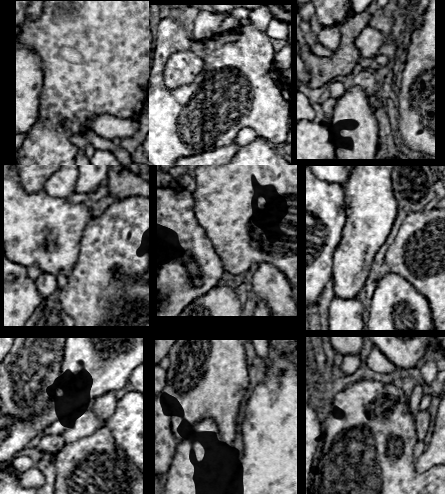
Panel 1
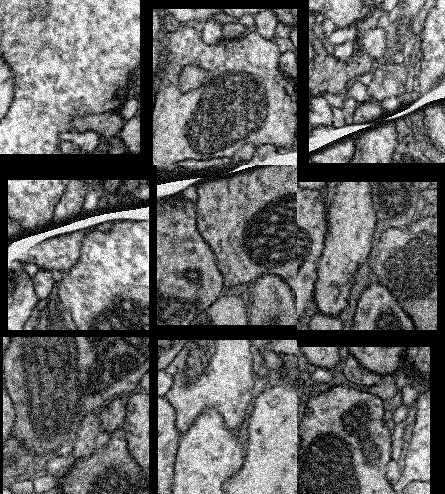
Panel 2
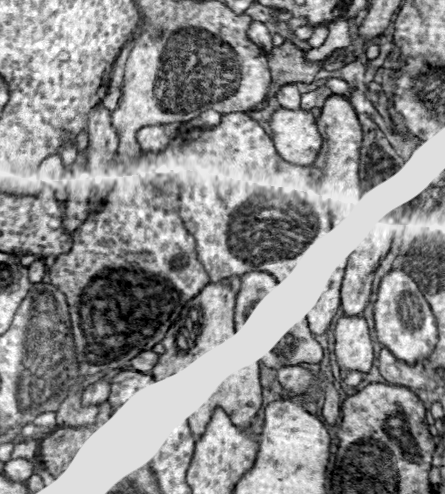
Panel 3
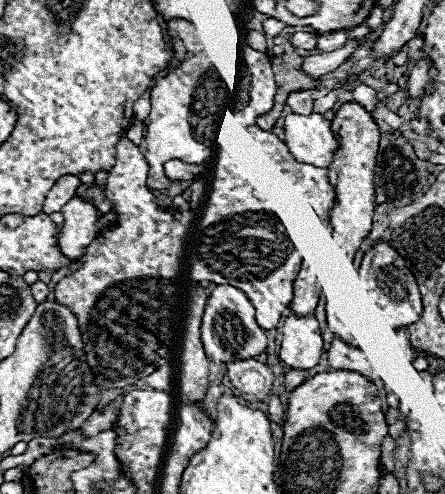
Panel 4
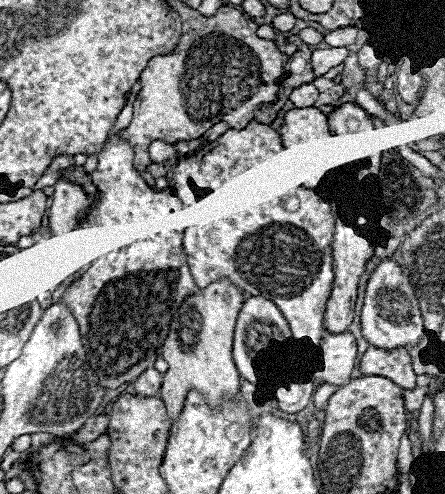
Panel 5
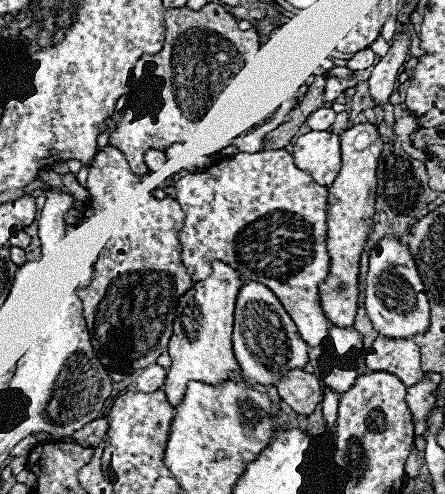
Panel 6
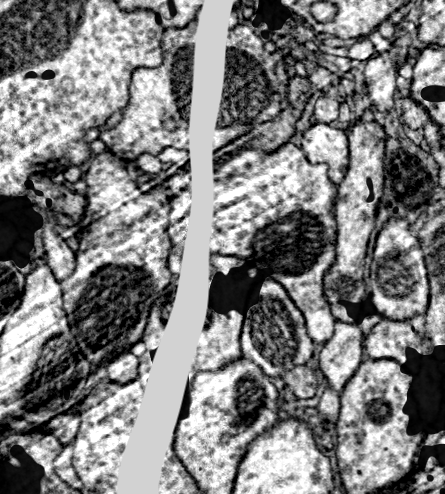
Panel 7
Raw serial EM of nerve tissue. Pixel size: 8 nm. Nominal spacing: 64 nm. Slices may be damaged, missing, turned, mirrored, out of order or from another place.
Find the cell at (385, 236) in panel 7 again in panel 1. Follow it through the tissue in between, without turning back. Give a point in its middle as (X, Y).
(401, 320)

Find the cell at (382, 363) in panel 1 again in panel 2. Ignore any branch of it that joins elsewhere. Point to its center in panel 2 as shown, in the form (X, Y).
(354, 370)

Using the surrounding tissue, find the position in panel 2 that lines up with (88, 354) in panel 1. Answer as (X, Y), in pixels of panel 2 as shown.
(97, 352)

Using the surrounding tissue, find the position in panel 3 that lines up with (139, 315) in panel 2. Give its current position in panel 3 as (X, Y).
(130, 289)

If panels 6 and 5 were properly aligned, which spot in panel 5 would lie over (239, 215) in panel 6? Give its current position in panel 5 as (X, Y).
(242, 227)

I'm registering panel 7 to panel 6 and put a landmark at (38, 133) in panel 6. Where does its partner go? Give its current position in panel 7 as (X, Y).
(33, 141)

